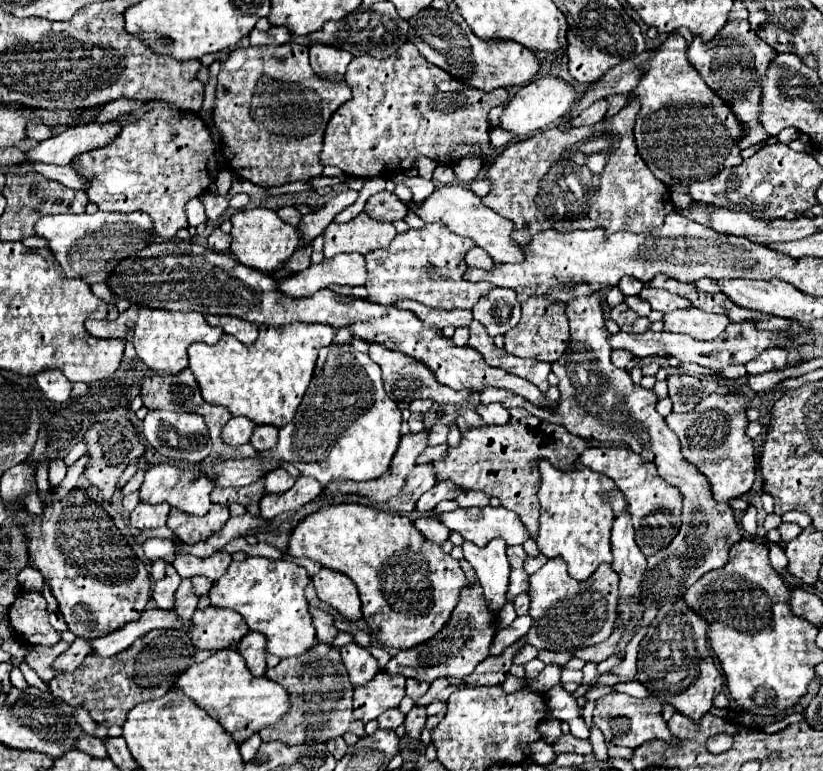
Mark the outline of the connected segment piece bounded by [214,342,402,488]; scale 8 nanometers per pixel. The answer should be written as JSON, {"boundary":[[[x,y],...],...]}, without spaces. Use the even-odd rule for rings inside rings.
{"boundary":[[[332,344],[324,350],[320,350],[318,364],[314,368],[312,382],[296,410],[296,418],[288,422],[288,426],[280,428],[280,440],[278,444],[262,452],[258,460],[228,460],[214,466],[216,478],[220,486],[248,486],[254,480],[260,478],[260,474],[266,474],[268,470],[274,470],[280,466],[280,460],[286,460],[294,464],[302,476],[316,478],[322,486],[328,486],[332,480],[374,480],[388,472],[388,466],[392,464],[392,458],[400,444],[400,424],[402,424],[402,412],[398,404],[388,398],[388,394],[382,388],[382,374],[380,366],[368,358],[368,354],[362,354],[352,348],[352,344]]]}

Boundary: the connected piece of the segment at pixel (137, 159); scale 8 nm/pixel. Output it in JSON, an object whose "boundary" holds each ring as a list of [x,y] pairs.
{"boundary":[[[155,101],[148,112],[144,112],[136,122],[126,124],[122,132],[108,144],[90,152],[76,156],[72,166],[84,178],[98,178],[98,184],[92,184],[86,194],[90,202],[96,202],[100,210],[110,212],[148,212],[152,216],[154,232],[162,238],[174,238],[180,228],[188,228],[186,218],[186,202],[204,194],[218,176],[218,160],[216,160],[216,146],[212,134],[202,120],[200,114],[192,114],[170,106],[162,101]]]}

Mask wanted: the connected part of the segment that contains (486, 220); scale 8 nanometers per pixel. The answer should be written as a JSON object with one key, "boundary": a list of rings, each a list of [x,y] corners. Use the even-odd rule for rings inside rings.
{"boundary":[[[452,184],[452,186],[442,186],[436,188],[434,194],[426,198],[424,204],[410,204],[410,208],[424,220],[424,222],[438,222],[442,220],[452,232],[460,236],[470,236],[476,246],[484,248],[496,262],[522,262],[524,260],[524,250],[522,246],[512,238],[514,226],[494,210],[488,210],[488,206],[482,204],[482,198],[478,198],[472,190],[466,190],[464,186]]]}

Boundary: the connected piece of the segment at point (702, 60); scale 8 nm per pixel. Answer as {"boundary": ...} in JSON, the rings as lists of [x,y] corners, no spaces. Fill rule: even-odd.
{"boundary":[[[746,20],[742,22],[728,22],[724,32],[720,32],[708,44],[702,38],[694,38],[688,50],[690,64],[700,72],[706,84],[720,94],[736,112],[740,122],[748,128],[748,134],[742,138],[740,148],[748,148],[760,140],[766,140],[768,134],[758,124],[758,100],[760,100],[760,80],[768,68],[768,62],[774,58],[776,50],[762,42],[756,32],[750,28]]]}

